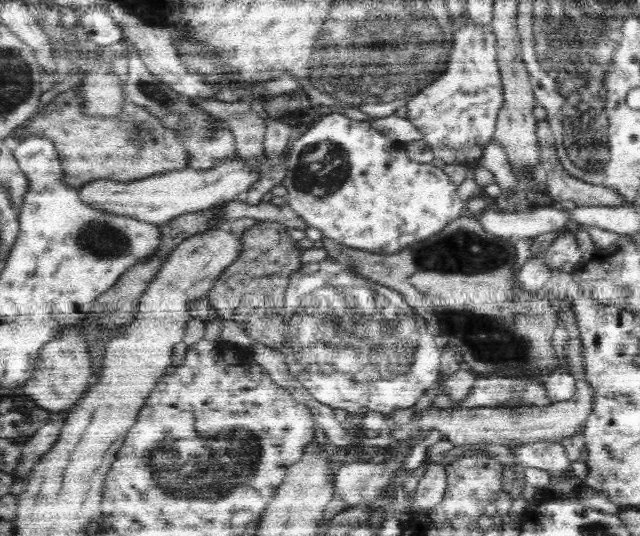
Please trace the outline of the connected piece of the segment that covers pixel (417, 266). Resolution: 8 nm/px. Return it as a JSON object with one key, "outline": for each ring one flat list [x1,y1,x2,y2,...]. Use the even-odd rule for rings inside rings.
{"outline":[[458,217,431,238,412,244,398,254,374,254,349,248,326,237,321,241,324,243,324,249,328,251,328,258,350,261,352,273,376,281,378,284,388,285,400,292,416,314,425,320,429,332,434,337,442,336,448,340,448,346,462,350,464,356,462,360,466,360,466,364,470,366,469,370,477,376,501,374,515,378,546,380,550,372,558,366,558,359,554,357,554,349,552,349,552,332,561,320,569,336,563,346,565,348,563,366,576,381,585,378,582,339,569,298,558,299,549,287,540,289,537,295,530,295,526,289,518,287,512,269,516,262,514,242,486,232,475,217]]}

